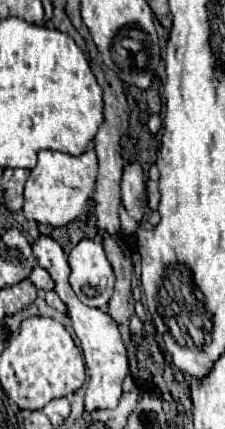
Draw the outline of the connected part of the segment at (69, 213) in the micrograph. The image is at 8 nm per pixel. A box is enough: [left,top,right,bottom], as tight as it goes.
[23,150,93,226]

